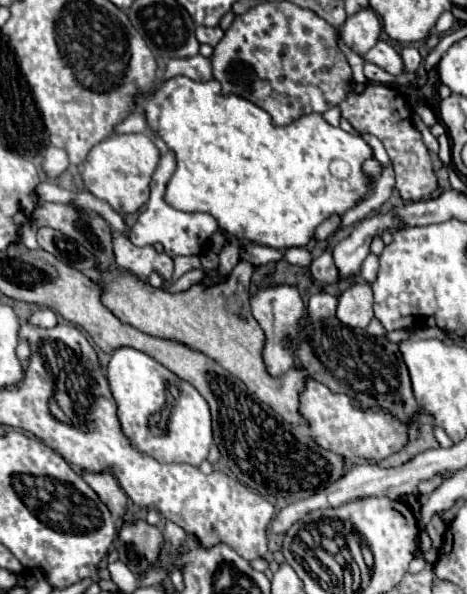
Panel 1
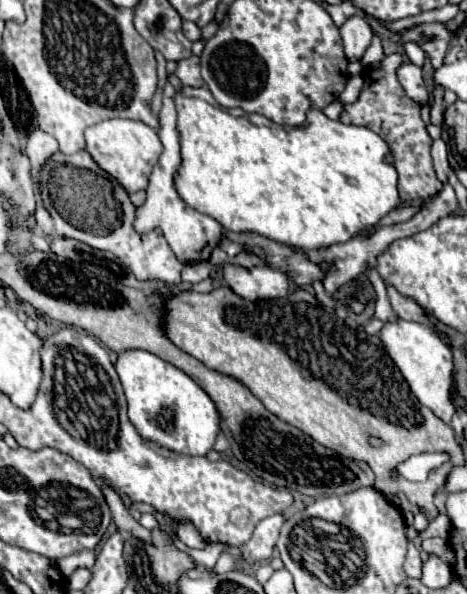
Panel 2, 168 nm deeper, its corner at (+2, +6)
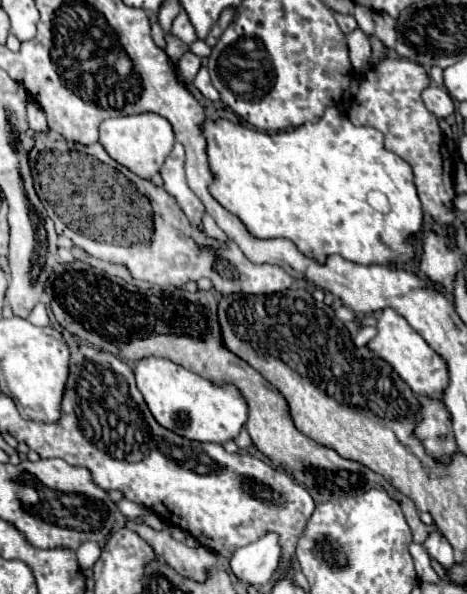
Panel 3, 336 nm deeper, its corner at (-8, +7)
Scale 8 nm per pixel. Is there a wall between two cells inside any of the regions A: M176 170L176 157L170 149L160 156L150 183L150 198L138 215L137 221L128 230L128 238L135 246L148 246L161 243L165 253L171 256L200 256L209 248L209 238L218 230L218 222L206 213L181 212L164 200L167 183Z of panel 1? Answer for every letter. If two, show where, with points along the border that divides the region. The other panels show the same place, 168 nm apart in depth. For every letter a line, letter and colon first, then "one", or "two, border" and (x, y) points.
A: one

